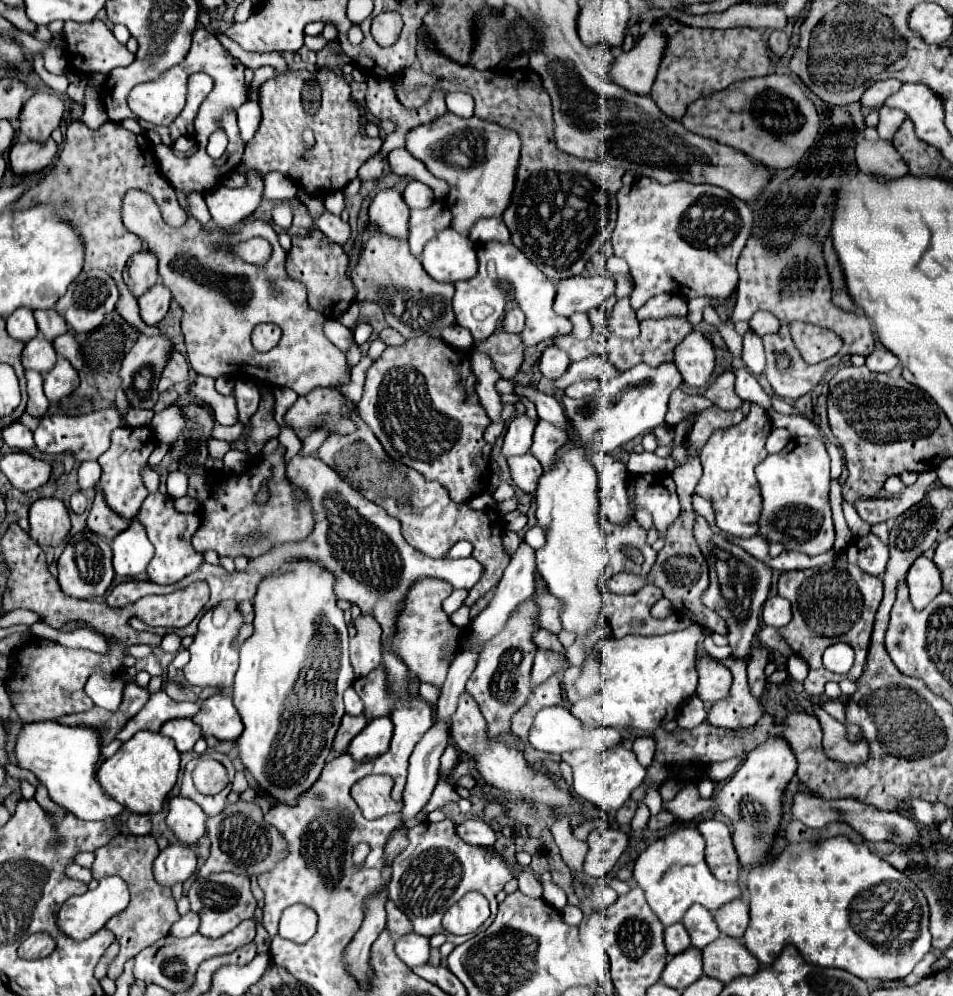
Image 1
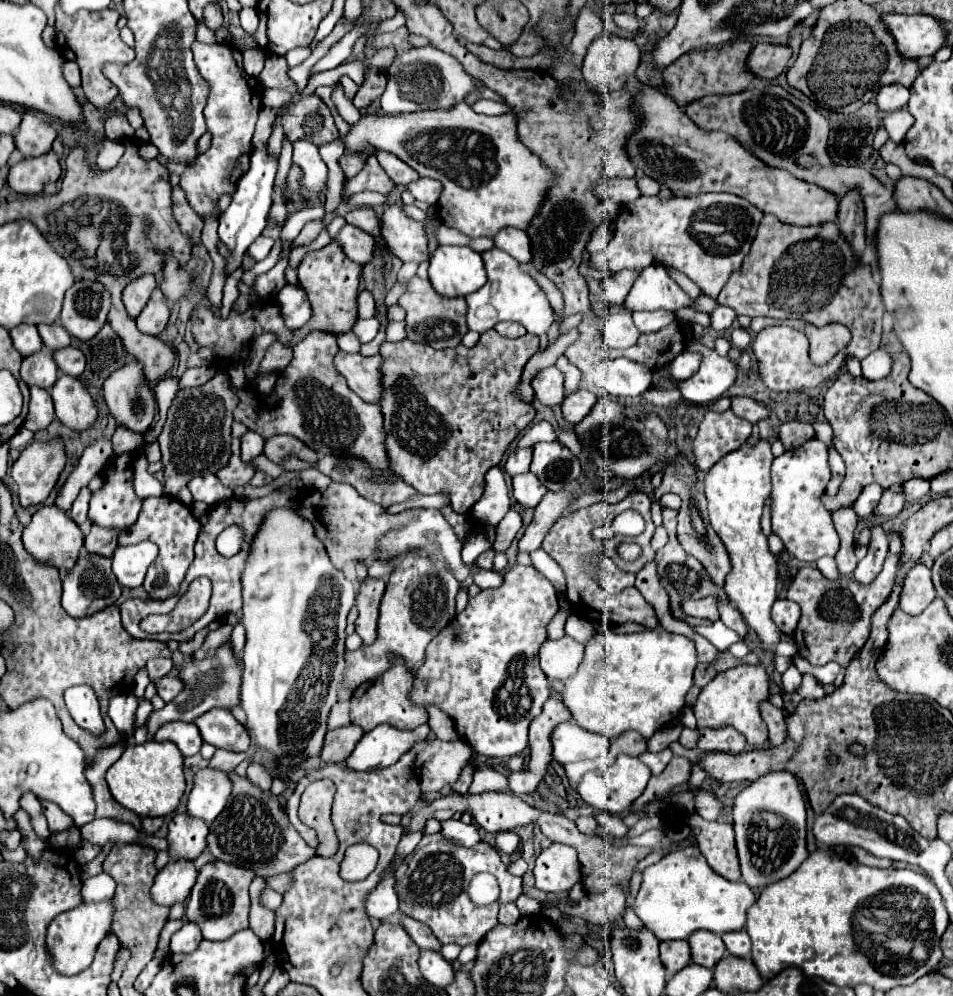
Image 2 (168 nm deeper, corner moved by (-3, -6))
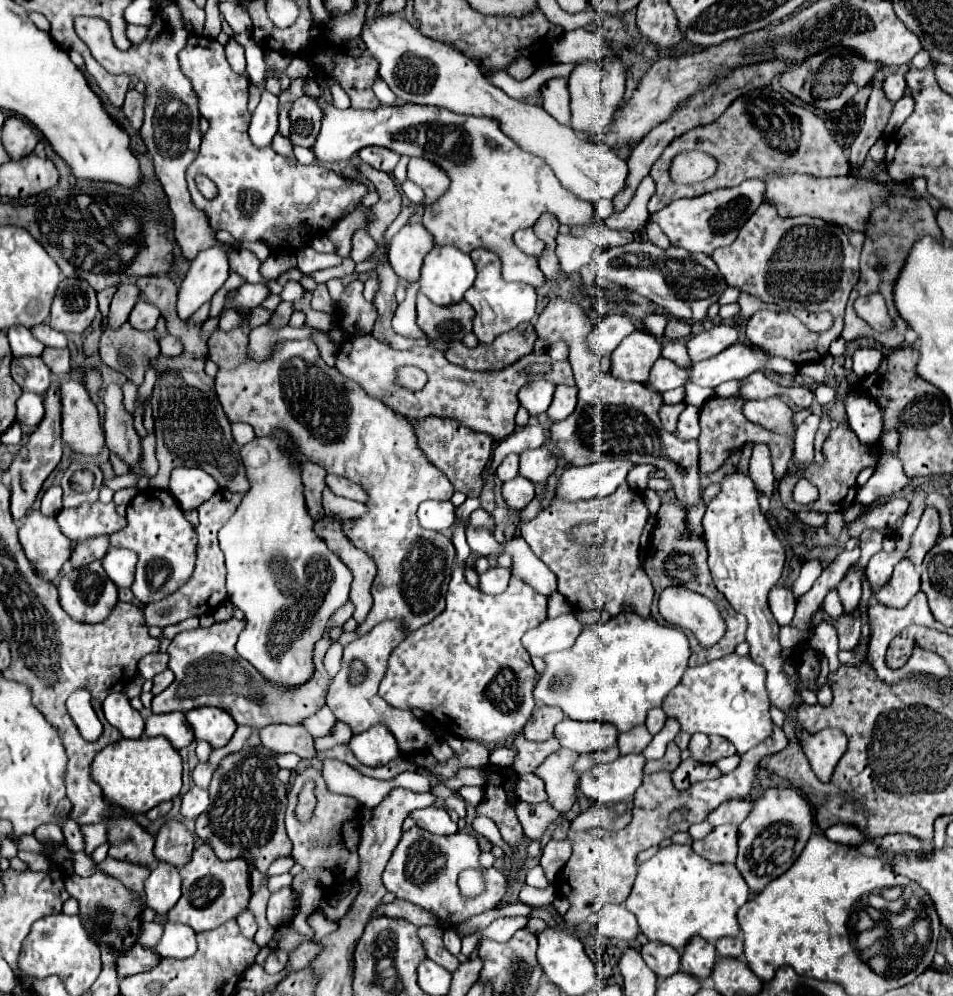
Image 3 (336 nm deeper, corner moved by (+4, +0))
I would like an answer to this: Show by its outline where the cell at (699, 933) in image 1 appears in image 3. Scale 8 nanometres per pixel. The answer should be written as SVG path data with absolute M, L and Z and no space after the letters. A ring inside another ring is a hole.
M691 940L681 954L681 970L699 980L709 978L711 970L717 962L717 950L707 940Z

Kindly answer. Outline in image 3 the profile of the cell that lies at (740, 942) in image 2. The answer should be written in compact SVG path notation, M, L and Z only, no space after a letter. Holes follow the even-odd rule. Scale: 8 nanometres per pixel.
M721 938L715 942L715 948L719 956L729 956L729 958L739 958L743 956L743 938Z

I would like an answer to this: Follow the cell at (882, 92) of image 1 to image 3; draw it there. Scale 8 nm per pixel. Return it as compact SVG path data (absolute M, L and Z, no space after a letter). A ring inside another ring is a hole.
M891 74L891 76L887 76L881 86L885 88L885 94L889 96L891 102L897 102L907 92L907 82L905 82L903 74Z

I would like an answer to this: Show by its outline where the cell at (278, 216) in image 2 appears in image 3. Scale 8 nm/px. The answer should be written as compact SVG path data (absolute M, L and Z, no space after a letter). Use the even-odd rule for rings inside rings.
M189 36L185 48L179 52L179 64L183 68L183 74L191 80L193 90L199 98L199 112L209 120L209 130L203 136L201 150L197 158L189 164L185 178L189 184L189 192L193 202L207 212L211 226L215 230L227 230L237 242L261 242L265 246L277 246L281 244L281 254L291 254L295 248L289 246L289 238L285 230L297 230L305 244L313 238L313 234L323 232L323 236L343 218L345 210L351 210L361 204L363 196L367 194L367 186L353 178L343 178L333 170L327 170L319 164L303 166L299 162L289 162L287 156L277 154L271 146L267 148L253 148L253 142L247 134L251 114L247 110L247 98L249 98L249 80L245 76L239 76L231 70L225 50L217 40L205 38L205 36ZM205 174L209 180L217 186L217 196L213 200L207 200L201 196L201 192L195 186L195 176Z

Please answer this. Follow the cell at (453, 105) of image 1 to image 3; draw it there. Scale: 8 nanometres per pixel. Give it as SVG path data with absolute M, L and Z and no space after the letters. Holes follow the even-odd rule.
M577 63L551 64L538 68L529 78L517 81L505 71L492 74L493 83L502 83L502 90L515 99L536 95L541 86L554 77L568 78Z

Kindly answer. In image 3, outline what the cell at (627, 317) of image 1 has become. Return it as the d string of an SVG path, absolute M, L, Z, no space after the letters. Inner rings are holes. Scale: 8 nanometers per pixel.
M619 314L605 316L601 324L589 334L587 346L599 358L611 356L611 352L619 346L619 342L633 330L635 326L627 316L619 316Z

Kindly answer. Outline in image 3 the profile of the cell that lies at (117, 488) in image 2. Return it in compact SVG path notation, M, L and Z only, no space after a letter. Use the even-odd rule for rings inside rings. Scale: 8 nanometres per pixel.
M81 504L71 510L61 510L57 514L57 524L61 526L63 534L71 540L71 546L85 542L97 536L109 536L125 528L125 518L117 516L115 504Z

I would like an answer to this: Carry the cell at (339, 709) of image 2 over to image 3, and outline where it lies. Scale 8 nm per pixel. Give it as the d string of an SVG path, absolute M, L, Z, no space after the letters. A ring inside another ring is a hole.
M323 706L313 716L305 718L303 720L303 726L307 728L307 732L313 738L319 738L319 736L325 736L329 732L329 728L333 728L335 722L337 722L337 718L333 716L333 712L329 712L329 706Z

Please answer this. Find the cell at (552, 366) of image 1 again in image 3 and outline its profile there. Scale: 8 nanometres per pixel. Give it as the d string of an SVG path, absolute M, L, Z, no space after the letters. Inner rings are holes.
M547 380L529 382L519 390L519 404L531 416L537 416L541 412L547 412L549 404L551 404L551 398L553 398L553 392L555 392L555 386Z

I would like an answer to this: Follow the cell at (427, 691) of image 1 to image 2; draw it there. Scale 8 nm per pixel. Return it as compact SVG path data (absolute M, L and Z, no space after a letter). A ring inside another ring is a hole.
M428 704L428 716L430 716L428 726L436 732L436 736L438 736L440 740L448 740L448 742L450 742L450 740L460 738L458 732L454 730L452 720L448 718L448 714L444 714L436 704Z

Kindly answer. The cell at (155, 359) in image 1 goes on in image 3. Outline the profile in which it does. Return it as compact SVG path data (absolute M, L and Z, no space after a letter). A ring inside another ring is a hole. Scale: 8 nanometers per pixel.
M109 384L103 402L105 402L105 444L109 452L117 454L127 466L135 466L141 458L141 438L137 436L133 428L133 416L125 412L121 404L121 386L119 384Z

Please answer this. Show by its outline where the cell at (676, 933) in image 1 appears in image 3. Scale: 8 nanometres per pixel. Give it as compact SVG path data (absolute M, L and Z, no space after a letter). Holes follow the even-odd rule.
M649 942L641 948L643 960L645 964L659 976L659 978L667 978L673 976L675 972L679 972L679 952L673 950L667 944L661 942Z

